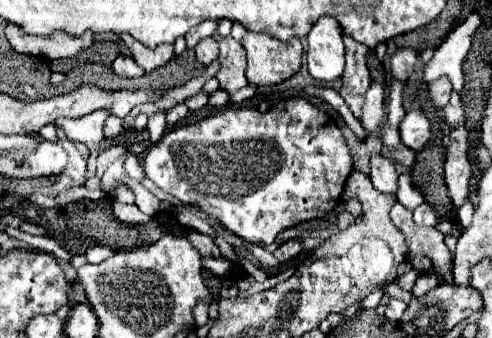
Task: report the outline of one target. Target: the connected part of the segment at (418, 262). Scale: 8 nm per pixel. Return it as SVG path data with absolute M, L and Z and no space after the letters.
M395 202L391 208L393 224L403 232L409 246L407 260L417 274L433 274L443 284L453 283L453 259L445 245L444 235L437 228L419 228L411 220L411 212Z

